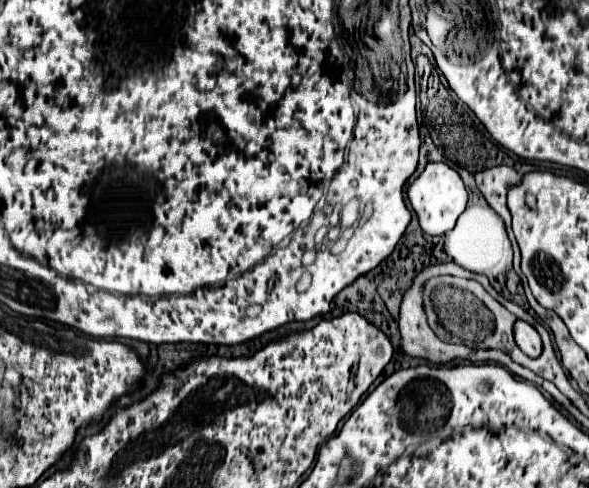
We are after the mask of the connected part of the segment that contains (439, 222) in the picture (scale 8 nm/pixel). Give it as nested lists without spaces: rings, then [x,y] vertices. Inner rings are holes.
[[[429,163],[425,171],[409,185],[409,201],[419,217],[419,225],[427,235],[443,235],[455,227],[455,221],[467,207],[467,189],[455,169],[447,163]]]

